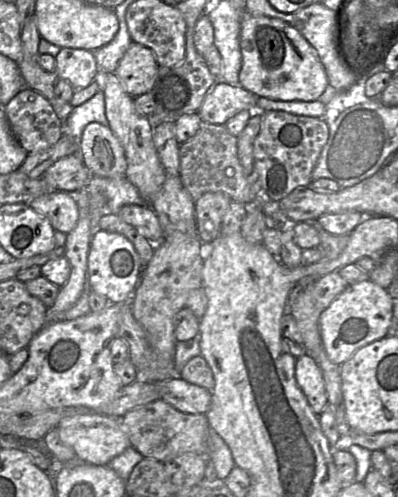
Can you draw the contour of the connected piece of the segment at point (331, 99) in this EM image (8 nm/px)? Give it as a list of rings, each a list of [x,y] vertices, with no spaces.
[[[365,77],[359,78],[348,90],[338,91],[333,88],[328,81],[324,93],[319,98],[326,104],[326,113],[323,119],[330,123],[332,122],[342,111],[356,104],[364,103],[368,101],[370,97],[365,94]]]

